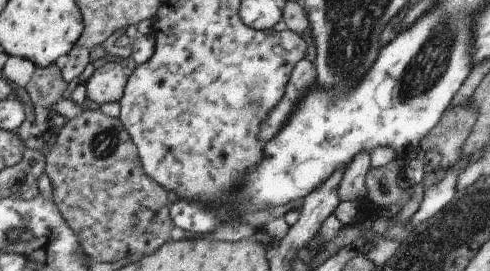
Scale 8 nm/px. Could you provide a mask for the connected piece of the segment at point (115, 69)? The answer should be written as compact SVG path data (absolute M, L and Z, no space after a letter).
M118 60L105 63L104 66L94 69L84 83L86 97L99 105L116 103L123 95L126 77L127 71Z

